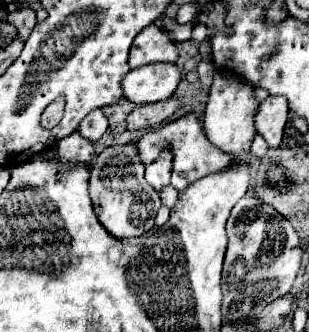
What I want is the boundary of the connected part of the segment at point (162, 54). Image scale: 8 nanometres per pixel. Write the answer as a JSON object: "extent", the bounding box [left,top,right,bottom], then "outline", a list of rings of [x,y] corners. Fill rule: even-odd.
{"extent":[129,24,179,68],"outline":[[[151,24],[147,26],[147,30],[141,30],[135,36],[129,52],[129,66],[139,68],[155,62],[177,62],[177,58],[179,54],[175,42],[167,36],[165,30]]]}

